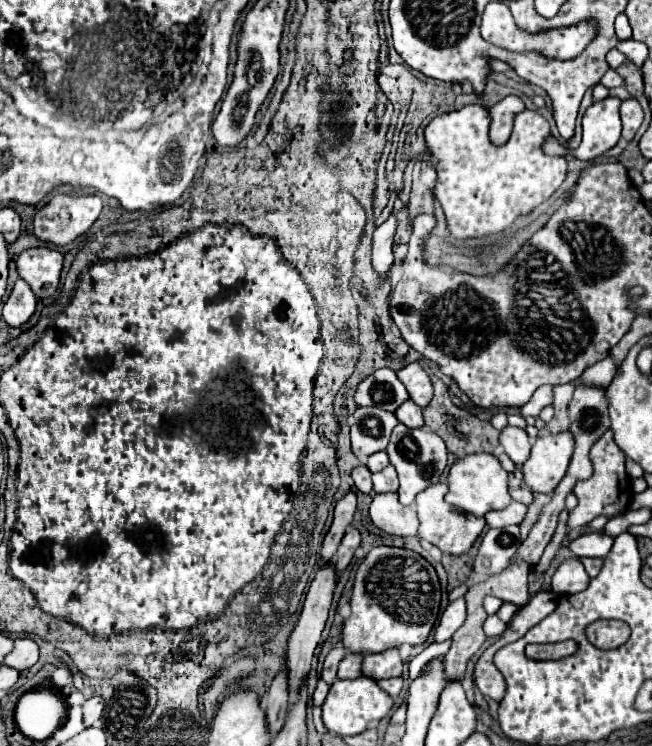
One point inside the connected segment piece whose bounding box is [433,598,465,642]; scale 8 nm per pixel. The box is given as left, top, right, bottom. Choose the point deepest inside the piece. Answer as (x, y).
(452, 618)

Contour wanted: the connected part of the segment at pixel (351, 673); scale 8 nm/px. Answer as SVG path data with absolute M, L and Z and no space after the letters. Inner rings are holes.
M347 652L345 658L339 662L337 678L359 678L363 674L363 654Z

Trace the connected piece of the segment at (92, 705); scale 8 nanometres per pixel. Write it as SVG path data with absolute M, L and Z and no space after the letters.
M93 696L83 704L83 718L85 718L85 726L93 726L105 708L105 700L101 696Z

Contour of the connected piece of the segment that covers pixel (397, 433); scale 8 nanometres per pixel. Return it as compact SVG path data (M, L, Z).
M397 424L397 428L391 434L389 446L387 446L387 454L399 474L399 502L413 504L415 496L423 488L439 482L439 478L447 466L449 452L447 452L443 438L437 436L435 432L431 432L427 428L407 428L405 424Z

